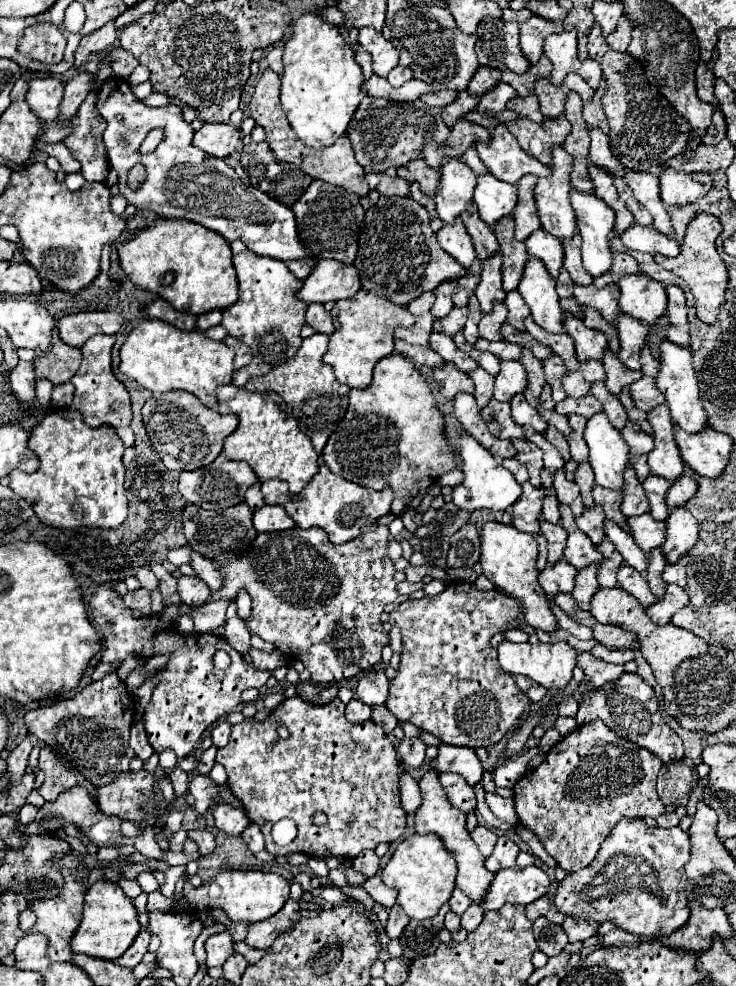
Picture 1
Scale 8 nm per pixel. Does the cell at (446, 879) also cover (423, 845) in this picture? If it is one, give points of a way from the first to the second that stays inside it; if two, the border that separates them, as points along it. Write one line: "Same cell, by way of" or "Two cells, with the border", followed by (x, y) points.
Same cell, by way of (439, 860)

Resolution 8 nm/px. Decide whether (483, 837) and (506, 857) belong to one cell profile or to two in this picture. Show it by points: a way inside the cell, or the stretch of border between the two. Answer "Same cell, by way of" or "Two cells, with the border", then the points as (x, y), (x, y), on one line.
Two cells, with the border (485, 857), (488, 857), (490, 854), (492, 854), (492, 852), (494, 851), (494, 846), (496, 845), (496, 842), (498, 841), (499, 837)

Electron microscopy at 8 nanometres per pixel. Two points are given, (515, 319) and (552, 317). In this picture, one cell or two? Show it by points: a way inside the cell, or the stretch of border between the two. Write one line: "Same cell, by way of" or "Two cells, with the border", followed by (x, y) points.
Two cells, with the border (516, 289), (520, 293), (520, 296), (526, 301), (526, 304), (529, 308), (529, 315)

